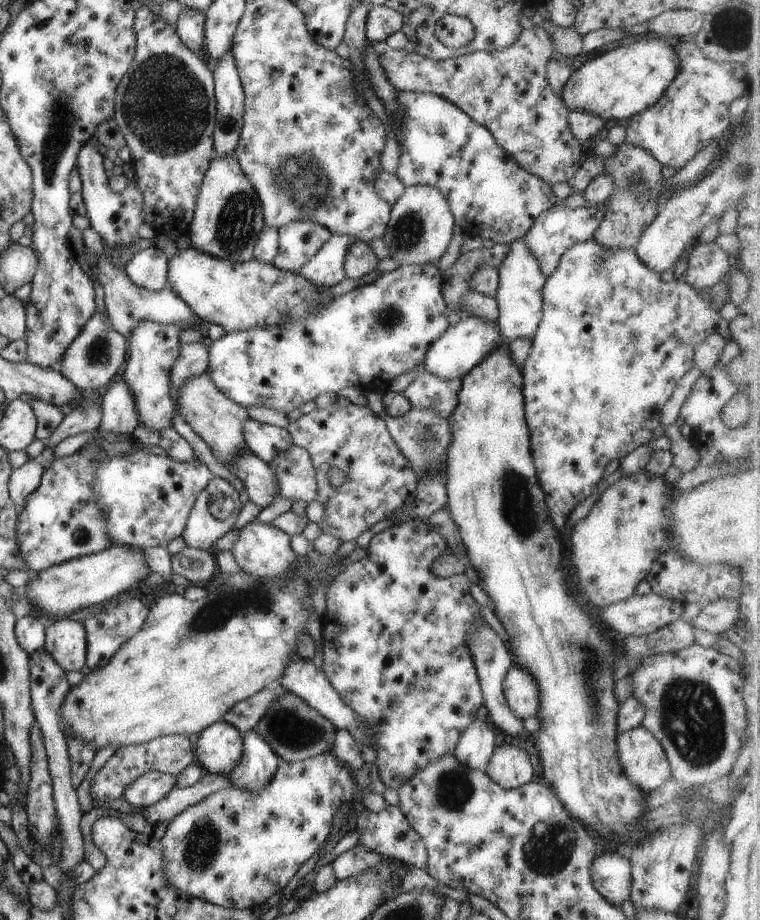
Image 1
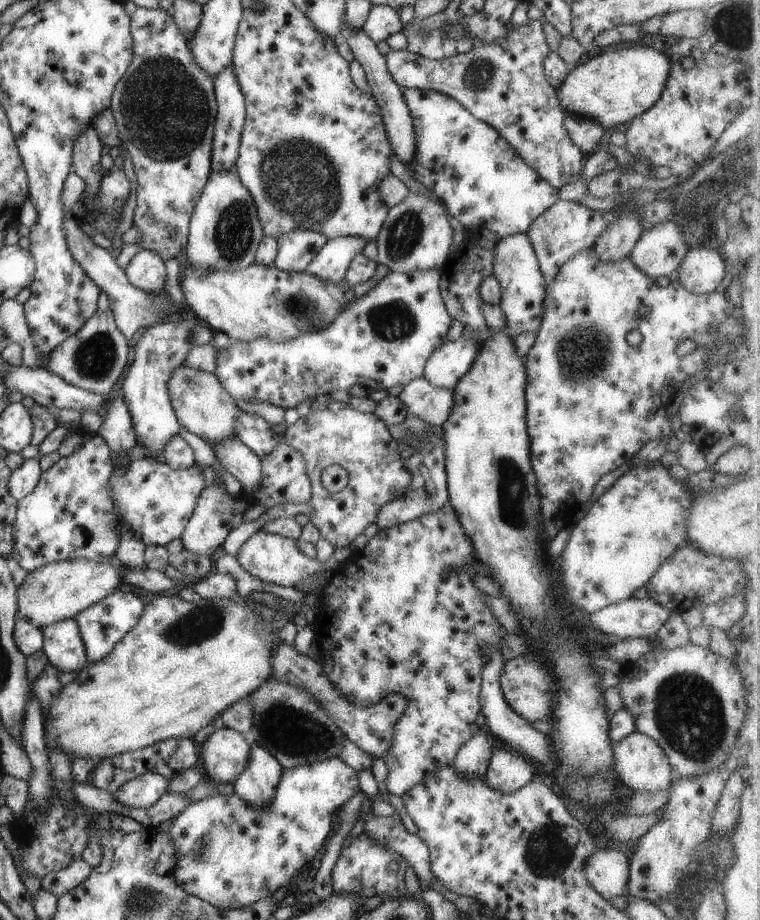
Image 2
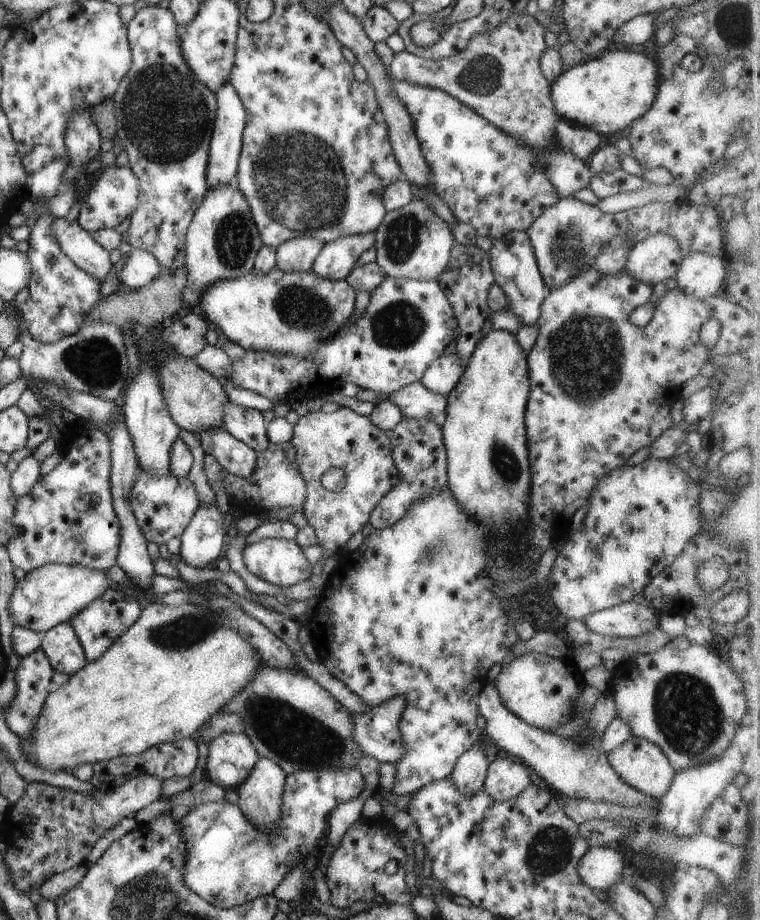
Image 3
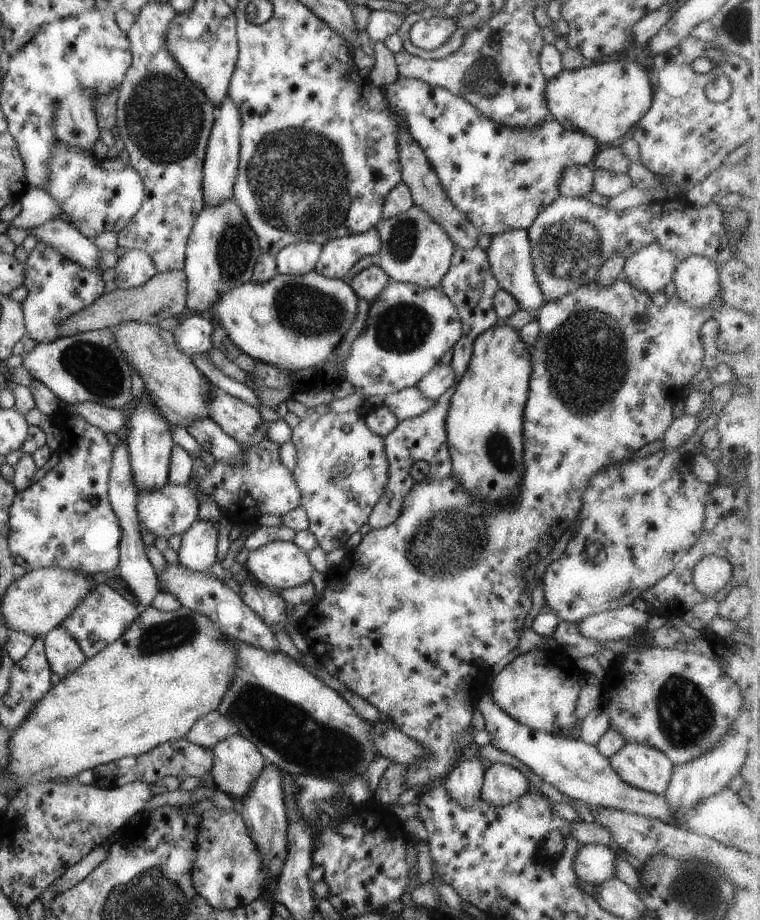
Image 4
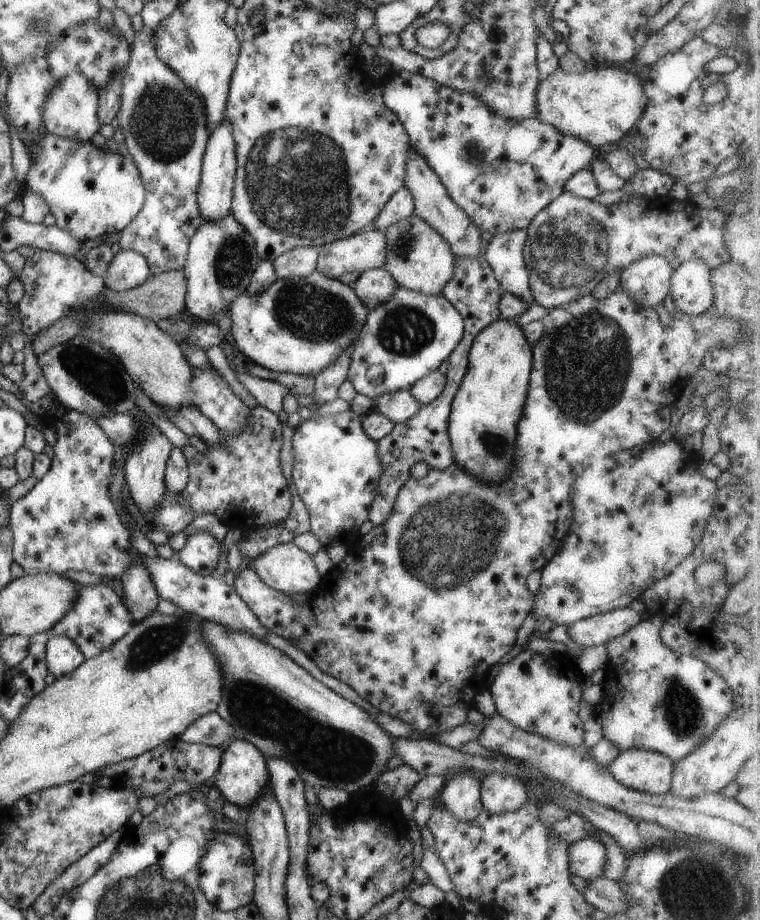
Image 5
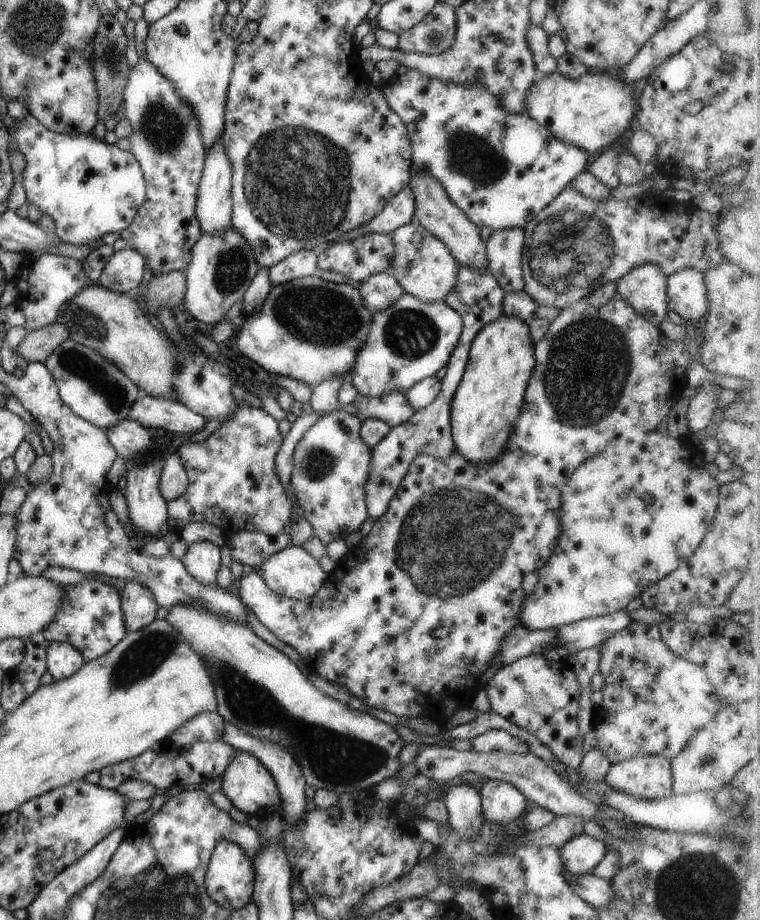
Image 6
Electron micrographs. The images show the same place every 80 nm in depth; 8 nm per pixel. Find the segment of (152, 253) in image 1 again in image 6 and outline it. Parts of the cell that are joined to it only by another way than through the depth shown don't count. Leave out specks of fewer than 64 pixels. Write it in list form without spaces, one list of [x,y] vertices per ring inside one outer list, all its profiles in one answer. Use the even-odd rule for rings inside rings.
[[[133,248],[113,251],[96,282],[118,293],[133,293],[143,278],[145,259]]]

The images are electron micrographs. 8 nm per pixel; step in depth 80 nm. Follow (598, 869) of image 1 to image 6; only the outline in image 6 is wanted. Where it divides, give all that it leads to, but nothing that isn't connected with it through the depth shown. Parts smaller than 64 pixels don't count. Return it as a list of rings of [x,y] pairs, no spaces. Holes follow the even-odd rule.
[[[581,833],[572,836],[558,847],[563,870],[568,876],[590,873],[590,870],[603,858],[606,846],[603,841]]]

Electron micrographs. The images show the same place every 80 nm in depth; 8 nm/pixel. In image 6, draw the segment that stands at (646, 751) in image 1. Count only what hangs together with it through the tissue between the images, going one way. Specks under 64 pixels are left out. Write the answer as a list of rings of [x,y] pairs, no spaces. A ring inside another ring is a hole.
[[[643,755],[611,763],[603,782],[638,799],[667,798],[672,794],[670,759]]]

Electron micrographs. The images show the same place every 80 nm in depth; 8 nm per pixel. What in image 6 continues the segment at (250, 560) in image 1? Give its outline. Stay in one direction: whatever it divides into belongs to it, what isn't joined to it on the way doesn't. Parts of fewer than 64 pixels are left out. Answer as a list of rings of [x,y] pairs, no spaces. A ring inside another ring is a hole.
[[[287,545],[267,557],[257,568],[271,592],[298,601],[308,601],[324,585],[327,578],[319,563],[301,545]]]

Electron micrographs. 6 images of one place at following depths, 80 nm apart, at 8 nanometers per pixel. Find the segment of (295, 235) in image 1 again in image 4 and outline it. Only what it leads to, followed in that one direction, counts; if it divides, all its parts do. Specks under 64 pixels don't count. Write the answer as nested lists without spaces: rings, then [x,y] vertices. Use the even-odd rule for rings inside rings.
[[[298,242],[284,246],[274,256],[276,271],[282,275],[299,276],[313,271],[320,255],[319,243]]]

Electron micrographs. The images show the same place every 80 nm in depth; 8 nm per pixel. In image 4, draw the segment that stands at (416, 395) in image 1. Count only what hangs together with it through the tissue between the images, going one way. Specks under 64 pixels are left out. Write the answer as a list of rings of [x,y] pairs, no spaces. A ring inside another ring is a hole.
[[[413,386],[385,395],[381,405],[387,407],[398,421],[402,421],[421,414],[433,403],[434,400],[425,398]]]

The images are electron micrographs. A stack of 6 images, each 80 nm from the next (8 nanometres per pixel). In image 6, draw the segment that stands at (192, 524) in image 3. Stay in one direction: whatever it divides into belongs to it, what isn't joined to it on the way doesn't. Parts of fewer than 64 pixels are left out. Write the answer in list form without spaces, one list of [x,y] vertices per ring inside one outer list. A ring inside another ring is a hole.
[[[195,542],[186,546],[186,551],[180,559],[185,570],[204,585],[215,585],[215,575],[219,570],[220,547],[210,542]]]

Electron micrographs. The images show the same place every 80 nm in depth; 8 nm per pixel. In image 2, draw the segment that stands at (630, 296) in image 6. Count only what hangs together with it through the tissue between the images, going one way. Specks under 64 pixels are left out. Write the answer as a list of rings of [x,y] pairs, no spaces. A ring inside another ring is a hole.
[[[663,220],[649,230],[643,230],[628,255],[635,268],[656,279],[668,276],[685,257],[686,235],[675,220]]]

